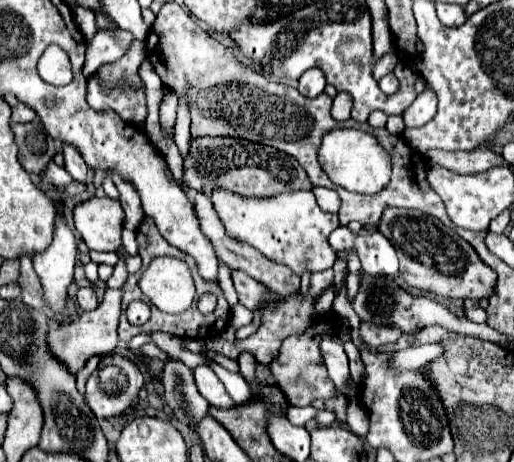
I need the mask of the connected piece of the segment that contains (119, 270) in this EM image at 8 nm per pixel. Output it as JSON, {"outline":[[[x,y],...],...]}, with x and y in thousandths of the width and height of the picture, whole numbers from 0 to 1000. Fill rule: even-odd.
{"outline":[[[232,563],[228,576],[224,576],[220,597],[208,606],[208,623],[232,623],[232,619],[243,610],[243,602],[247,602],[247,584],[243,584],[239,563]]]}

